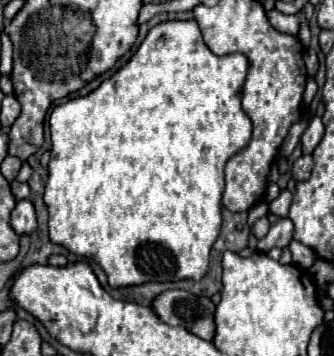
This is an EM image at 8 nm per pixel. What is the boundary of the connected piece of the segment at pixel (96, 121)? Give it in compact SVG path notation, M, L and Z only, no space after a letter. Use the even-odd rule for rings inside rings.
M195 19L187 21L165 21L149 29L147 37L139 45L139 49L133 53L133 57L109 79L101 81L101 85L83 95L65 101L63 105L55 107L49 117L49 129L51 129L51 161L49 161L49 179L45 185L45 205L47 205L49 220L49 239L53 243L63 245L71 253L79 257L87 257L89 261L97 263L111 287L127 287L127 285L139 285L147 281L179 281L179 279L195 279L199 281L209 267L209 251L215 243L221 227L221 195L225 189L225 163L231 155L241 151L249 139L251 139L251 121L241 109L241 89L247 77L249 59L243 53L231 53L231 55L215 55L203 41L201 29Z

